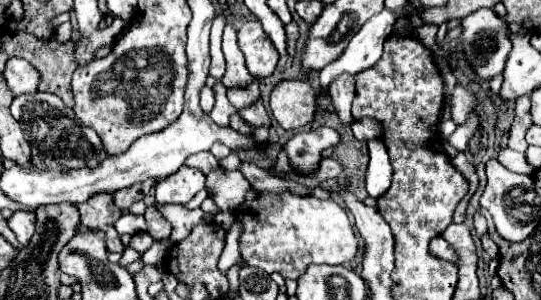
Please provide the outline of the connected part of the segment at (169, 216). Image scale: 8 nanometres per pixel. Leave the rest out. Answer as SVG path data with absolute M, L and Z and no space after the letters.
M155 205L163 217L173 225L173 233L171 233L171 243L179 243L183 237L187 237L191 233L191 229L199 223L205 221L213 221L211 213L205 213L203 209L185 209L183 205Z

